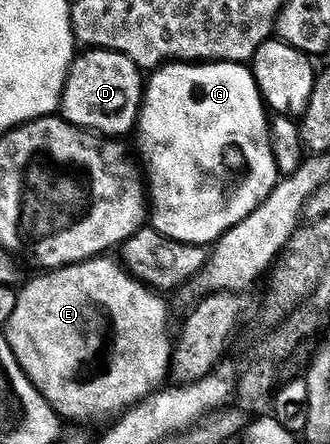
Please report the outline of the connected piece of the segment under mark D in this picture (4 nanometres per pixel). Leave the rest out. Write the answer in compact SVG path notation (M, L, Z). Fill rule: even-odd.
M88 47L83 50L73 61L68 71L68 82L64 85L64 91L60 98L59 116L71 125L77 125L83 129L91 129L93 133L99 133L113 139L123 138L123 133L128 133L137 128L138 110L142 104L142 94L146 88L145 78L140 78L141 66L130 60L126 55L107 47Z

